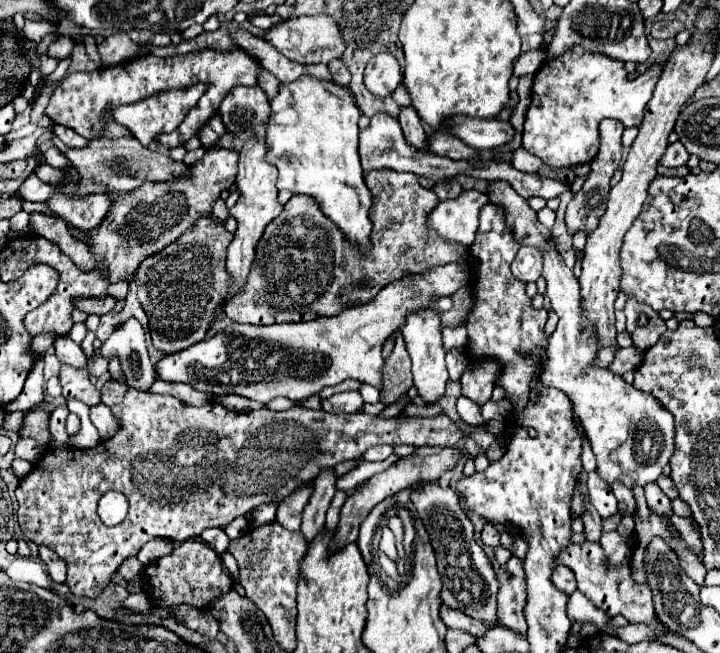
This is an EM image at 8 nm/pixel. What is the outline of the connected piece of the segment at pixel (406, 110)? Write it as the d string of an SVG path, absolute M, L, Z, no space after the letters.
M400 106L398 122L402 126L402 132L404 132L408 144L426 150L426 134L424 134L420 118L416 116L416 110L412 106Z

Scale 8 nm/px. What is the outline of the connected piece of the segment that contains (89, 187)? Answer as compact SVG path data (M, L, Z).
M122 136L122 138L94 138L88 140L84 148L66 148L66 144L56 146L70 162L68 168L74 168L78 174L78 182L68 180L68 168L62 170L62 182L56 186L58 192L62 192L68 198L86 196L86 194L100 194L100 192L132 192L140 188L144 182L170 182L174 178L186 178L190 176L192 168L172 160L168 154L152 152L144 148L134 136Z

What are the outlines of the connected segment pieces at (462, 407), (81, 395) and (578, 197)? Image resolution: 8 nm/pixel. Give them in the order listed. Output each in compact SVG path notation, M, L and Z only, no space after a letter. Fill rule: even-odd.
M460 396L458 402L456 402L456 408L458 408L460 418L462 418L466 424L470 424L470 426L486 426L486 424L488 424L488 422L482 418L482 414L480 414L480 404L472 402L470 398Z
M64 364L62 372L60 372L60 384L64 388L66 398L82 400L88 406L96 406L96 404L102 402L100 390L90 382L86 368L78 370L78 368L72 368L72 366Z
M604 120L604 124L600 124L600 152L598 152L596 160L592 160L592 164L590 164L590 174L588 174L588 180L584 182L582 190L574 194L574 198L570 200L570 204L566 208L564 220L566 220L570 236L574 236L580 230L584 230L586 234L594 232L602 212L606 212L606 200L608 200L608 192L610 192L610 178L618 170L618 164L620 164L622 132L624 132L624 128L620 128L620 124L616 124L616 120Z

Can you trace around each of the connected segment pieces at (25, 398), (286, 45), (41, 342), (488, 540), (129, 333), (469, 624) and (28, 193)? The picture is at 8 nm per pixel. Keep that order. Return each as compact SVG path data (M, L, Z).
M40 358L40 364L36 364L36 368L32 368L32 376L28 376L26 386L22 390L22 394L4 406L6 412L28 412L40 404L44 404L44 378L42 378L42 368L44 368L44 360Z
M314 14L314 16L294 16L288 20L280 20L278 24L272 24L264 36L266 42L270 42L280 54L286 58L300 62L300 64L328 64L332 58L342 58L346 50L346 42L342 36L342 30L334 16L328 14Z
M38 334L38 336L34 336L32 346L36 348L36 352L40 352L40 356L44 356L46 348L48 348L48 346L52 346L56 338L58 338L58 334Z
M486 524L486 526L484 526L480 538L482 538L482 542L484 542L486 546L492 546L492 548L496 548L496 546L500 544L500 532L498 532L492 524Z
M130 318L126 326L118 328L98 350L98 356L102 358L118 358L122 364L122 372L126 378L126 384L146 392L156 382L156 370L154 364L148 358L146 340L144 340L144 328L138 320Z
M440 608L440 620L448 626L448 628L456 628L456 630L464 630L470 632L472 636L482 636L484 632L488 632L490 628L484 628L484 624L476 624L476 620L472 620L470 616L464 616L462 612L456 612L452 608Z
M30 174L24 184L20 186L20 192L24 192L24 200L28 202L48 202L52 196L52 188L46 182L40 182L34 174Z

